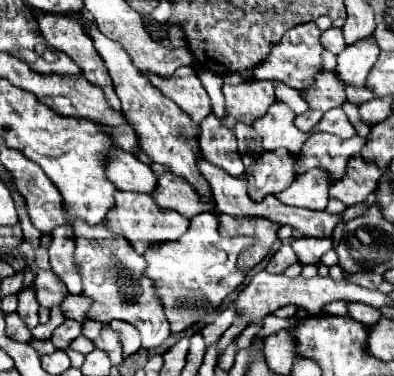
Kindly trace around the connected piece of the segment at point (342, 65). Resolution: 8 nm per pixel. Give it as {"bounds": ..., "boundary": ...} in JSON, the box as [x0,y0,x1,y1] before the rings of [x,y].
{"bounds":[334,37,378,87],"boundary":[[[368,37],[364,41],[358,41],[350,47],[346,47],[336,61],[334,67],[334,75],[342,85],[354,85],[354,87],[362,87],[370,69],[374,67],[376,59],[378,59],[378,45],[374,37]]]}

